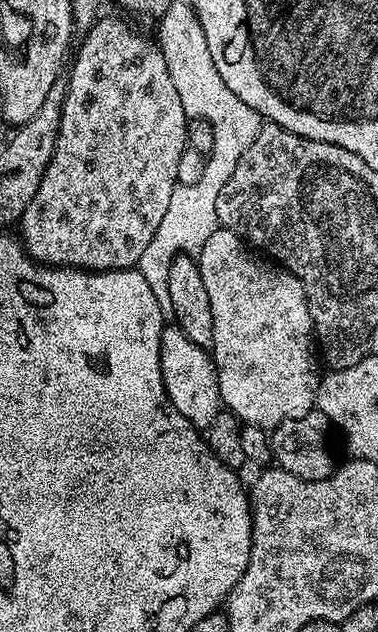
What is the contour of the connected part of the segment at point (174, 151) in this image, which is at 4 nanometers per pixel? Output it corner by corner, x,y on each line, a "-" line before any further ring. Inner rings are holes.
99,18
90,31
81,37
82,45
77,45
76,55
68,68
68,79
66,80
66,102
67,105
74,104
74,112
67,111
60,118
60,130
58,140
54,143
54,156
46,167
44,178
28,206
24,210
20,221
22,227
21,243
26,253
42,266
61,266
75,270
89,270
92,272
112,272
115,270
130,270
137,265
140,254
148,242
152,242
152,234
160,226
164,213
168,211
168,198
177,189
179,183
176,178
176,166
180,166
180,154
184,154
187,148
186,128
188,117
184,106
180,106
180,94
176,94
176,86
172,86
172,78
168,74
168,66
164,62
164,54
155,43
137,36
122,20
106,20

